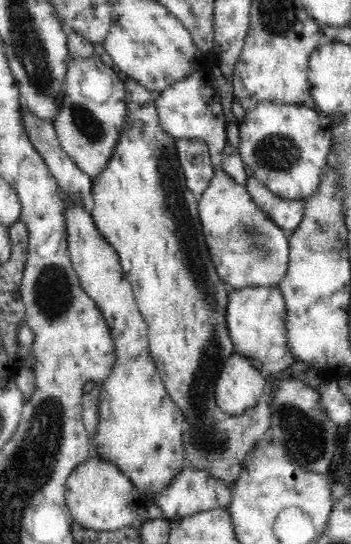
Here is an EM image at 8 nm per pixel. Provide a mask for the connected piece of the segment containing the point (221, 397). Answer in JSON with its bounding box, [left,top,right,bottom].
[216,352,266,416]

